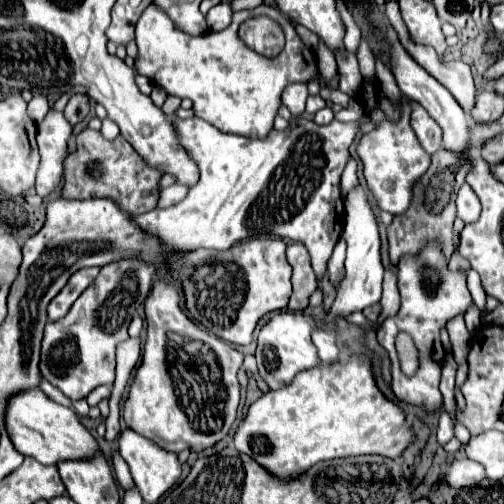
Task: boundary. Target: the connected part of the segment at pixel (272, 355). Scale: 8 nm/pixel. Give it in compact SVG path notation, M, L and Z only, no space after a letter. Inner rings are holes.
M276 314L258 336L258 348L256 348L256 360L258 360L258 374L266 382L270 390L278 390L282 386L288 386L294 376L302 370L314 368L320 364L316 346L312 344L312 318L308 314Z

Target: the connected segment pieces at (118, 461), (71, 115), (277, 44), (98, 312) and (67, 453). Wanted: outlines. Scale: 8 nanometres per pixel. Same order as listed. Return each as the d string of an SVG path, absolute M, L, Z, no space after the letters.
M113 454L112 461L114 464L114 472L116 475L116 479L121 488L124 490L132 489L135 486L135 484L125 460L121 457L120 454Z
M72 94L64 108L64 116L72 126L82 122L88 116L88 112L90 112L90 102L88 102L88 96L84 94Z
M256 16L242 22L240 38L246 42L246 46L264 56L276 56L284 48L282 26L266 16Z
M126 258L112 264L102 266L100 274L94 278L90 288L72 304L70 312L56 320L48 322L44 328L44 340L42 340L42 358L40 358L40 372L42 376L60 388L70 400L80 400L90 394L96 386L112 386L114 384L114 368L116 368L116 344L128 338L128 324L132 320L132 314L140 308L140 304L146 300L150 286L154 278L154 266L146 264L140 258Z
M28 388L8 398L4 408L6 432L18 452L38 460L40 464L56 464L70 458L82 460L92 456L98 450L98 444L72 412L72 408L64 408L50 400L40 388Z

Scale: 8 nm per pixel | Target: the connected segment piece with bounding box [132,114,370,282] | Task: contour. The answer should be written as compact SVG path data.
M364 114L356 122L332 120L326 126L318 126L312 120L304 120L304 118L300 120L292 118L290 126L284 132L272 130L264 140L252 140L252 138L244 138L236 134L218 132L218 128L206 124L204 120L196 120L196 118L176 120L174 118L174 124L178 124L178 134L184 148L190 150L190 156L194 156L194 160L198 160L200 180L196 186L188 190L182 202L164 210L156 208L132 218L142 230L158 238L166 254L170 252L188 254L198 248L228 250L236 242L242 242L250 236L252 238L260 238L260 236L290 238L294 242L302 242L308 248L314 274L320 282L326 274L326 264L332 256L332 250L342 234L344 202L340 194L340 176L350 156L348 148L354 142L356 134L360 132L360 126L366 122L370 122L368 114Z

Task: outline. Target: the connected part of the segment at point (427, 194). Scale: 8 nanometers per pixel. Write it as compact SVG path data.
M438 150L436 154L432 154L430 168L412 186L410 208L404 214L394 216L394 222L388 226L392 266L398 264L400 256L420 252L422 246L432 238L440 238L444 242L444 252L450 258L450 254L452 254L452 224L456 218L454 202L456 202L456 194L458 194L460 186L464 184L466 172L468 172L468 164L466 162L462 164L460 156L454 156L452 152L446 152L446 150Z

